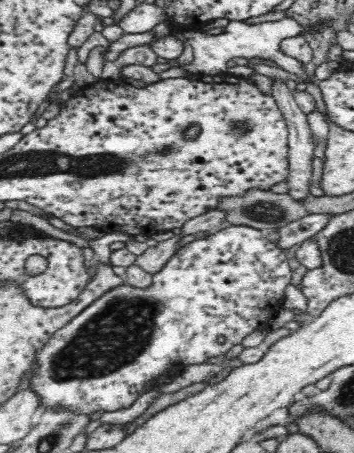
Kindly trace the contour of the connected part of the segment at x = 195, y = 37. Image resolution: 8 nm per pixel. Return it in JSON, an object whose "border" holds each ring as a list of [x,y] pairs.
{"border":[[[285,17],[283,20],[277,20],[277,22],[261,22],[259,24],[246,24],[244,21],[230,21],[224,28],[224,31],[216,35],[207,34],[204,31],[187,29],[183,32],[183,36],[193,48],[194,59],[190,64],[182,65],[181,67],[195,75],[217,75],[226,72],[228,68],[227,62],[231,58],[237,58],[237,56],[247,59],[265,58],[276,62],[283,70],[297,75],[298,78],[308,84],[311,90],[316,92],[318,86],[317,81],[306,72],[303,63],[293,58],[293,56],[283,54],[283,51],[279,50],[279,45],[282,40],[299,36],[301,30],[303,30],[301,24],[291,17]]]}

